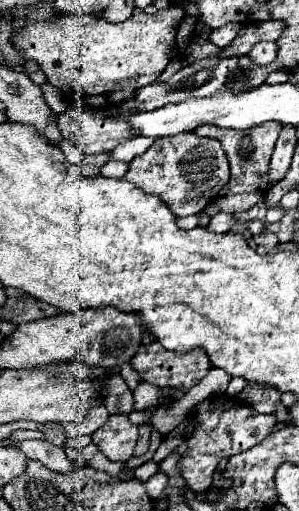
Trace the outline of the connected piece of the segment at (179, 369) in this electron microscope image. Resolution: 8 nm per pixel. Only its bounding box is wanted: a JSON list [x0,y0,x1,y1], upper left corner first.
[130,341,212,389]

